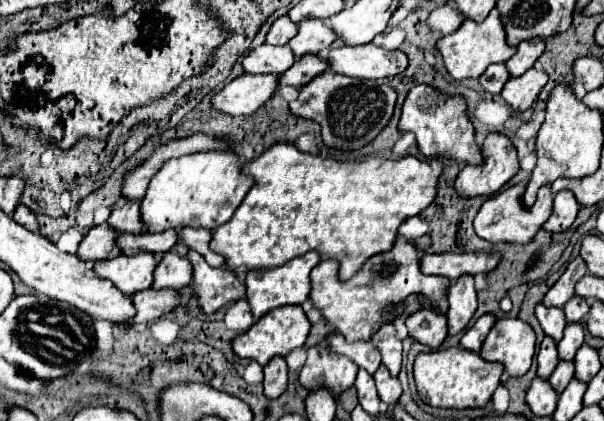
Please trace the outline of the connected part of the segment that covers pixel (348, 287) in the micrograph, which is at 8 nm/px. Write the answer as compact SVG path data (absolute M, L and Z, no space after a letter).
M398 236L392 250L374 254L364 262L364 266L346 282L338 280L338 266L334 260L320 260L318 266L314 266L310 274L312 282L312 292L310 292L310 302L316 310L324 314L328 324L340 332L346 342L352 340L368 340L370 334L382 324L382 322L392 322L394 316L382 316L382 308L392 308L400 304L408 294L420 292L426 294L428 302L426 306L436 306L442 312L448 306L446 292L450 282L440 276L426 276L420 272L420 258L416 246L412 246L406 238Z

